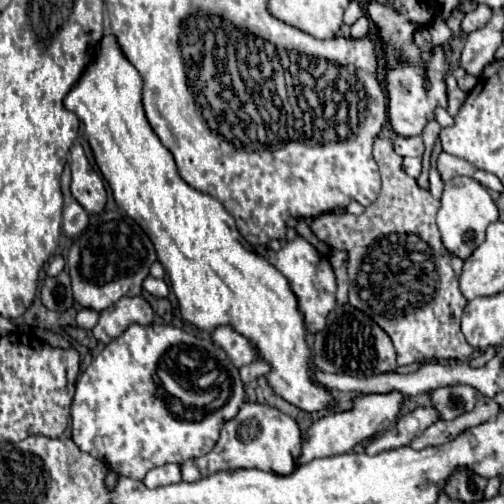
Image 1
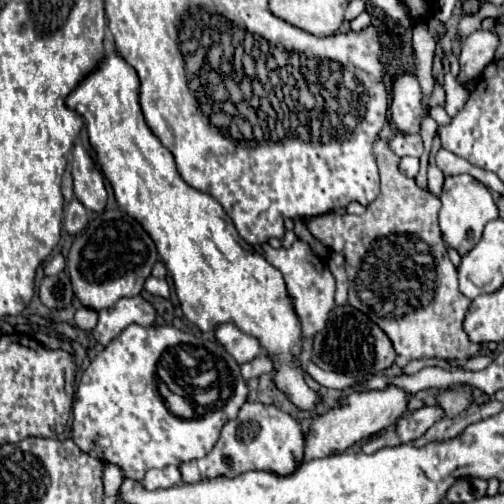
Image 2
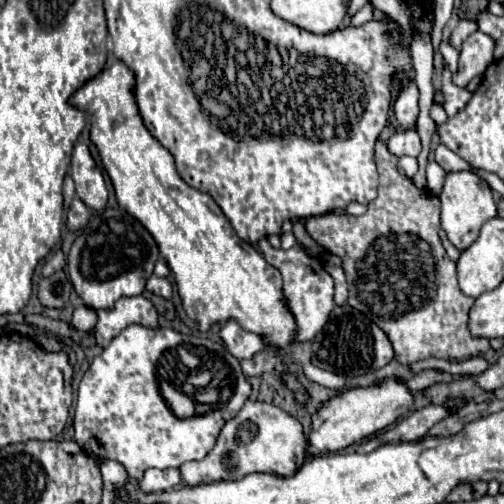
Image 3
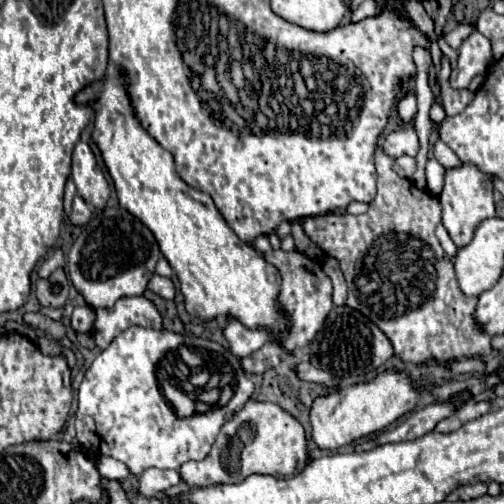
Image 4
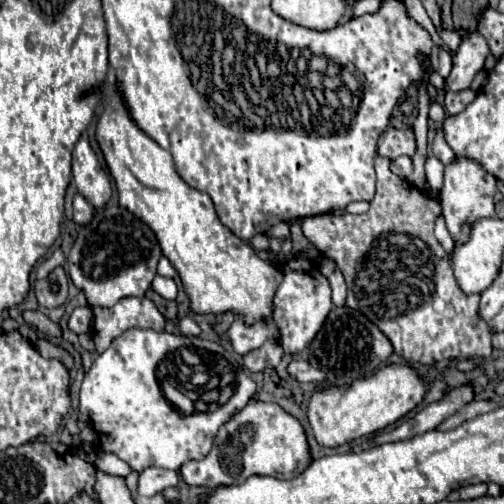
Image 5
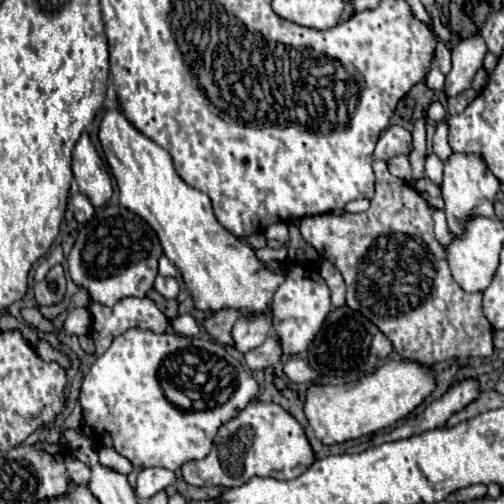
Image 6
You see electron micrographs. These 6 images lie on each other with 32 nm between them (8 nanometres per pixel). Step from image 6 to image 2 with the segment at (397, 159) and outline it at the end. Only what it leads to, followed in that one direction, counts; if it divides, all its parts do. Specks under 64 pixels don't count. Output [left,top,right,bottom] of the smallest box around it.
[400,156,418,178]

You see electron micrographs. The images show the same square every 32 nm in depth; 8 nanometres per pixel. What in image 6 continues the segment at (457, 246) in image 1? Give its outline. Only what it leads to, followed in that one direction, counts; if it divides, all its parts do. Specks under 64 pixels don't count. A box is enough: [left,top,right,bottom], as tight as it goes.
[442,152,500,234]

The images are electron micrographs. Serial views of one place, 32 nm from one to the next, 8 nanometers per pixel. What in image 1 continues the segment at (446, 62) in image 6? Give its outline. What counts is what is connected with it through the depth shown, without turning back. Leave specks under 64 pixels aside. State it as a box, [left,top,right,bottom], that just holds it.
[446,74,468,116]

